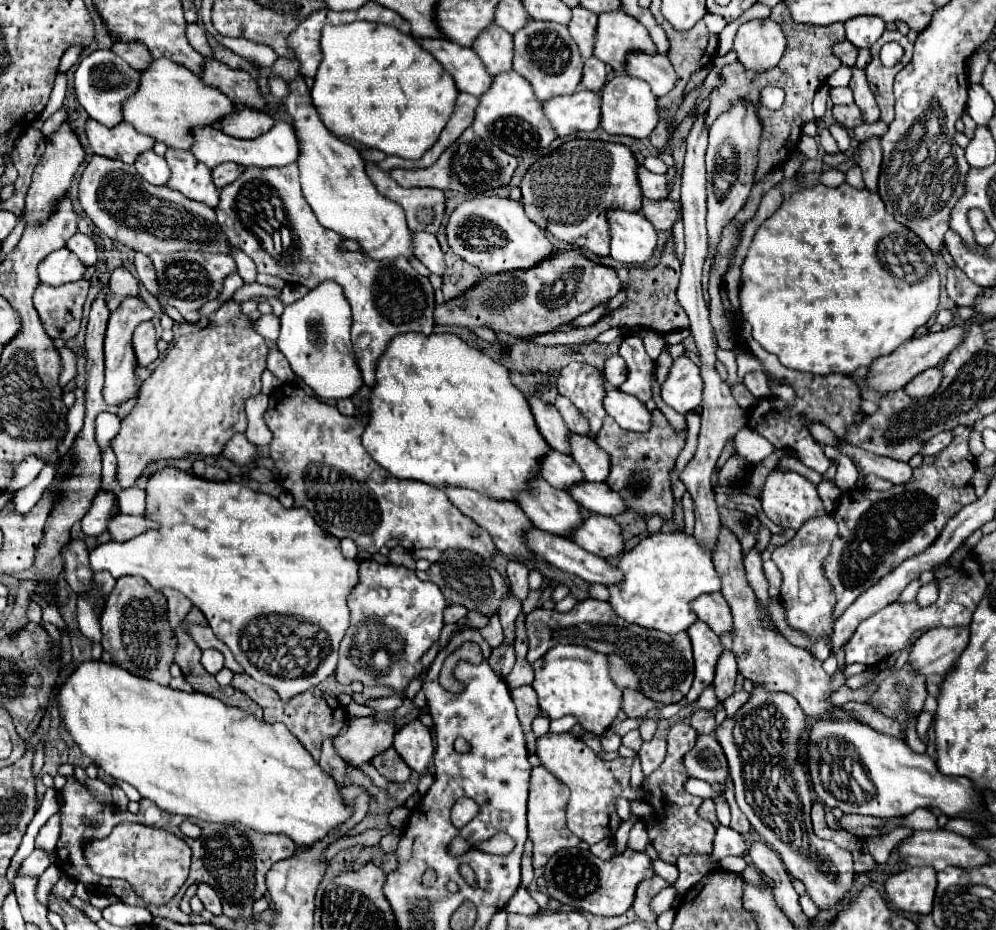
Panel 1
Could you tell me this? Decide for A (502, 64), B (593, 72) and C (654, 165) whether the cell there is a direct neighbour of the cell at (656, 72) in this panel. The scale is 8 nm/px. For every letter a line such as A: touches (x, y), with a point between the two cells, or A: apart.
A: apart
B: apart
C: apart

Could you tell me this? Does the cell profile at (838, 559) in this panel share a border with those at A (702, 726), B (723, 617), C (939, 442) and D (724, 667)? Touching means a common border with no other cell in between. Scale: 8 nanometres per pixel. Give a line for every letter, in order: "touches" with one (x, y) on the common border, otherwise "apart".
A: apart
B: apart
C: touches (939, 451)
D: apart

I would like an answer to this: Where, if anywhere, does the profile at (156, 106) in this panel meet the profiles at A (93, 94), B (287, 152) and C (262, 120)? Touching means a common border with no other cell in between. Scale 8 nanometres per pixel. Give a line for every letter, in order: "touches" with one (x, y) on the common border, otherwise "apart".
A: touches (130, 97)
B: touches (192, 134)
C: touches (230, 115)

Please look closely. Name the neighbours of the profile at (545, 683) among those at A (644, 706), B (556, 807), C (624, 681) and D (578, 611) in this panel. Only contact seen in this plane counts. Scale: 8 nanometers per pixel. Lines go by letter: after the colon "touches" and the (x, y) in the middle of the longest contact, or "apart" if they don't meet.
A: touches (622, 700)
B: apart
C: touches (611, 676)
D: touches (570, 643)

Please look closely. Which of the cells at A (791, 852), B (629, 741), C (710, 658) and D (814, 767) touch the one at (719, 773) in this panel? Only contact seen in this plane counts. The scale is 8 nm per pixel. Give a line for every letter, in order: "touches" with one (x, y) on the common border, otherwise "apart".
A: touches (723, 753)
B: apart
C: apart
D: apart

